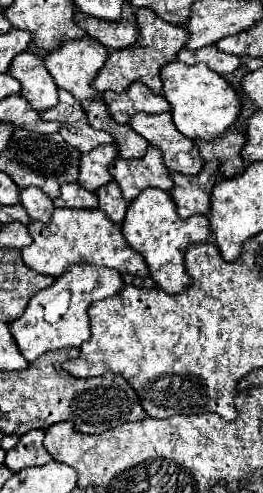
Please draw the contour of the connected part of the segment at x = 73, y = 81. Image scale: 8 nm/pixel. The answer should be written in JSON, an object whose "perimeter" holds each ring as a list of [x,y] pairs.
{"perimeter":[[[86,36],[86,38],[80,38],[80,40],[62,42],[54,52],[50,52],[44,58],[44,66],[54,76],[54,82],[56,82],[58,88],[68,90],[78,100],[86,100],[86,98],[100,98],[102,96],[100,92],[96,92],[92,88],[92,80],[96,78],[96,72],[104,66],[106,58],[108,58],[108,48],[102,46],[100,42],[96,42],[94,38]]]}

